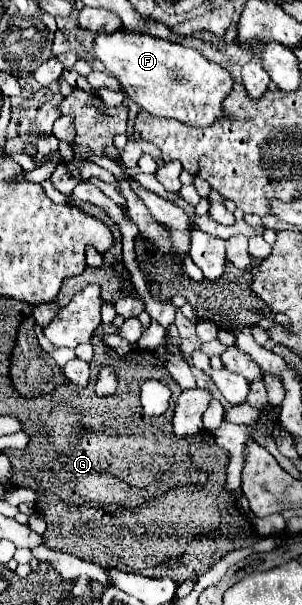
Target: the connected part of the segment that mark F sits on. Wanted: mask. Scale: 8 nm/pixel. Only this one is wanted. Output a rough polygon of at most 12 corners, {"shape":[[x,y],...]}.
{"shape":[[97,34],[97,60],[153,116],[213,124],[233,78],[171,40]]}

